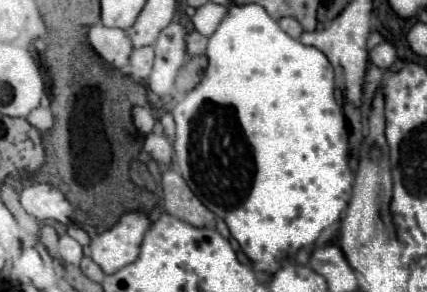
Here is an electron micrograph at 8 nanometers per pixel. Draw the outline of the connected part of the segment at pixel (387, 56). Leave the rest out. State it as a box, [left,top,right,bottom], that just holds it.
[369,42,397,72]

